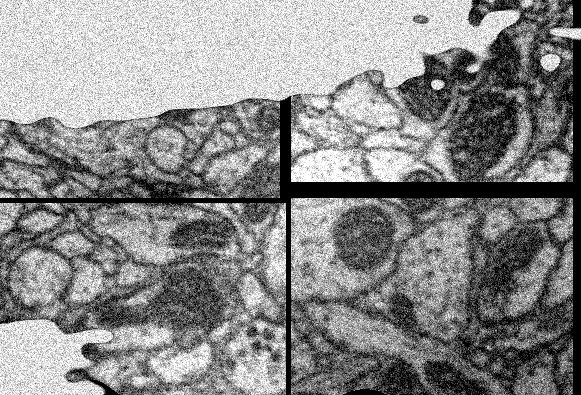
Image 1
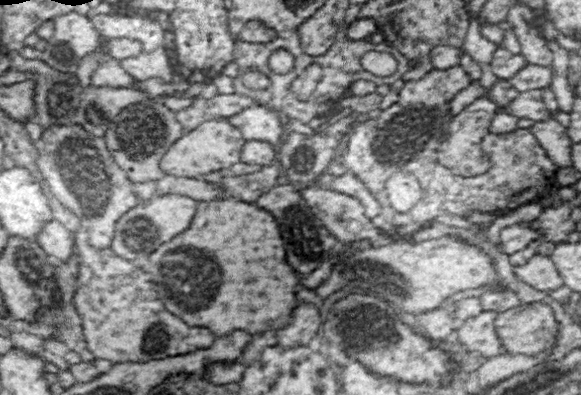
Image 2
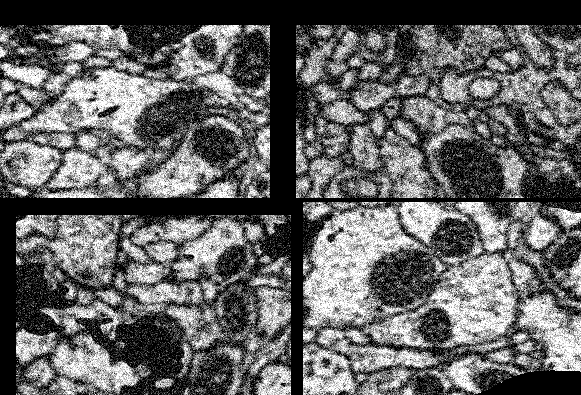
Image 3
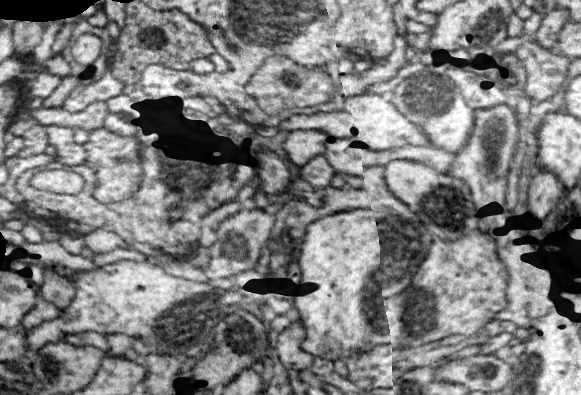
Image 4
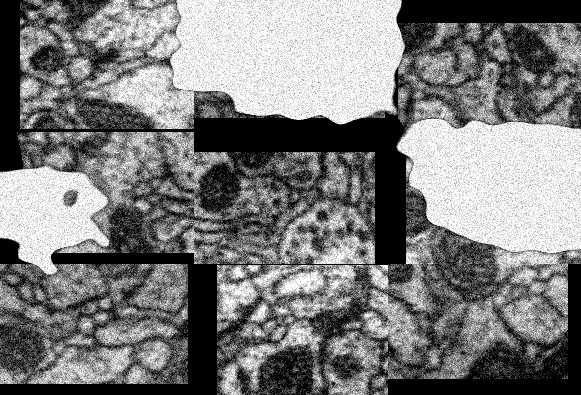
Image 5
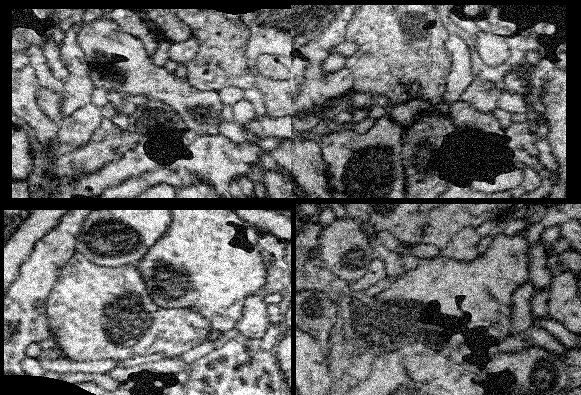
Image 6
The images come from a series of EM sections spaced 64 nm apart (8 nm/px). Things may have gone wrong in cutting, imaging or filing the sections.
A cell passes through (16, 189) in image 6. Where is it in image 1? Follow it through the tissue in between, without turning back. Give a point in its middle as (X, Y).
(498, 221)

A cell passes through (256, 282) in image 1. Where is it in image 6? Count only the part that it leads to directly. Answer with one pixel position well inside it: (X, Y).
(253, 326)

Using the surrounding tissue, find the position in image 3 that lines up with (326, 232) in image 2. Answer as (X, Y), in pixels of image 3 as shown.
(225, 60)

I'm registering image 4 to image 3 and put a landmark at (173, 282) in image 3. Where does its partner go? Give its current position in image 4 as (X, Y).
(442, 44)

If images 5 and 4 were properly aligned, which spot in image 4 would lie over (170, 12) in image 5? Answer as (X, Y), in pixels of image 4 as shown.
(104, 207)

